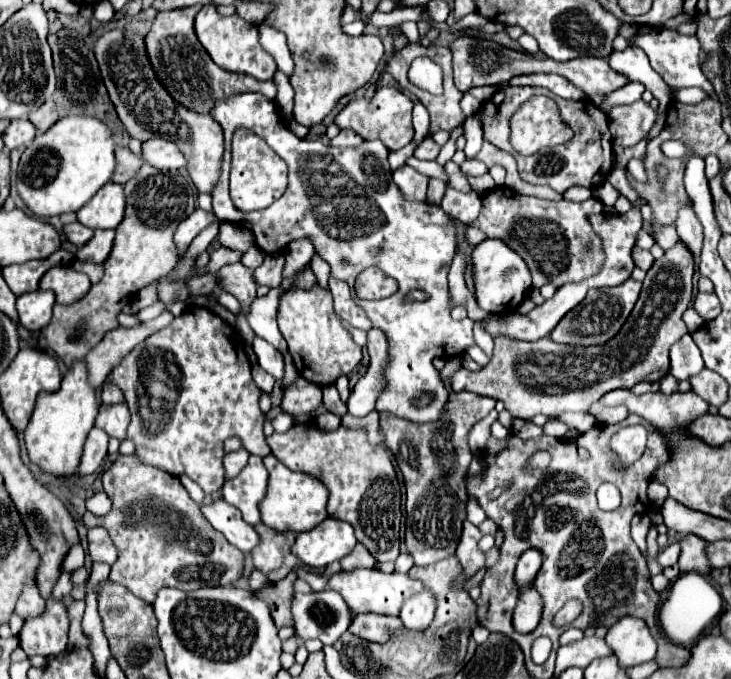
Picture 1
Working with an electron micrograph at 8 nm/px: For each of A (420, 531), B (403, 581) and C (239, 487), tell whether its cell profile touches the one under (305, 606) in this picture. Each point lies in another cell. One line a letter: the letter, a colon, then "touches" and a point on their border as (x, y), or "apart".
A: apart
B: touches (343, 599)
C: apart

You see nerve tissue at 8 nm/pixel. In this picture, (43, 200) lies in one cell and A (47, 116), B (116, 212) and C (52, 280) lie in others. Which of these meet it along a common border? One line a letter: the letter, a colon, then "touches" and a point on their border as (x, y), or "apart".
A: touches (49, 127)
B: touches (92, 196)
C: apart

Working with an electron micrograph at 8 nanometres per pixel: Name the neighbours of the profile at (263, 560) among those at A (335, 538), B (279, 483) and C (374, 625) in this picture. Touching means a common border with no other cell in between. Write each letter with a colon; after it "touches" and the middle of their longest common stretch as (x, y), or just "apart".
A: touches (292, 552)
B: touches (278, 530)
C: apart

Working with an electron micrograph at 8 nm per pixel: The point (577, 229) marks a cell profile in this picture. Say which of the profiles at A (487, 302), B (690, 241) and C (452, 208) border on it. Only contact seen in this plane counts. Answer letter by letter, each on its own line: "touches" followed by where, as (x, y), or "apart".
A: touches (517, 254)
B: apart
C: touches (476, 218)

